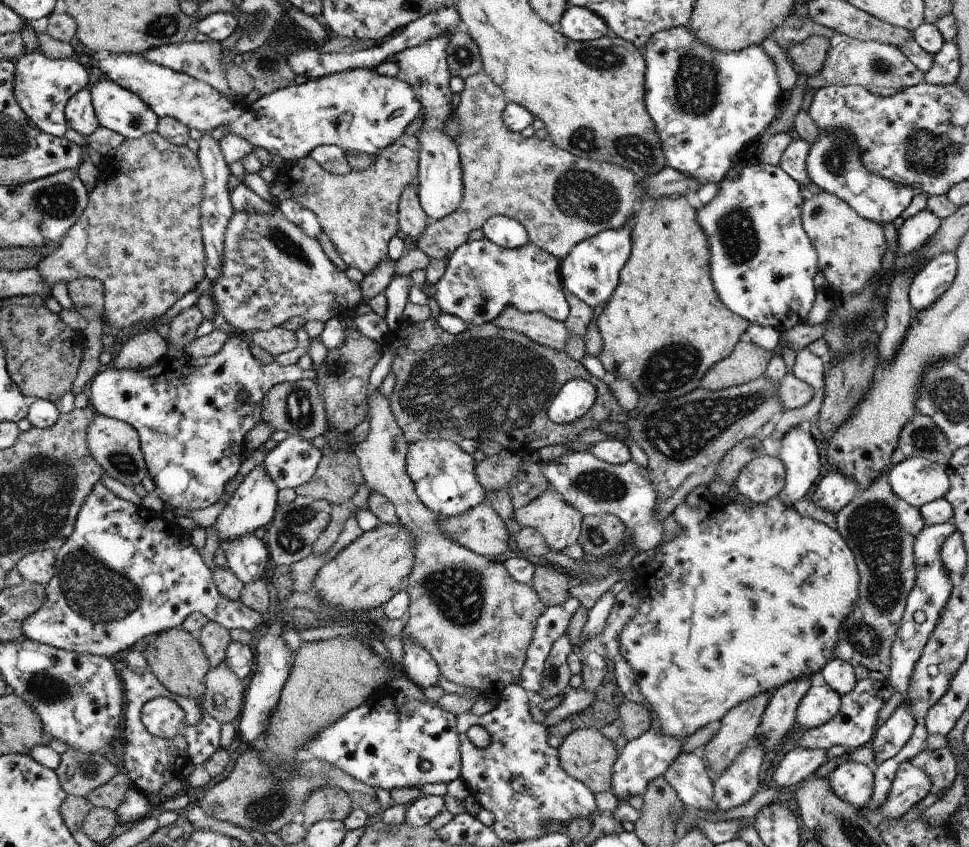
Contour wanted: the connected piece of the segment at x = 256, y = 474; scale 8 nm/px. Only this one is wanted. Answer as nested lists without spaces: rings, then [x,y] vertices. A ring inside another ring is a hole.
[[[257,466],[247,474],[214,524],[218,531],[220,543],[248,533],[254,533],[257,528],[262,528],[262,526],[268,526],[278,505],[278,490],[279,488],[266,469]]]

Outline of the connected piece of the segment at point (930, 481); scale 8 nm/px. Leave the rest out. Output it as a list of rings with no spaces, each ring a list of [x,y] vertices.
[[[922,457],[907,458],[893,465],[886,472],[886,479],[894,494],[917,509],[942,498],[950,488],[944,467]]]

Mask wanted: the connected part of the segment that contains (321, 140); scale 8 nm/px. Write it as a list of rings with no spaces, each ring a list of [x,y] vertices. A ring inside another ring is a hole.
[[[112,53],[94,56],[99,68],[114,82],[139,95],[160,117],[177,118],[189,129],[198,129],[201,133],[226,126],[224,135],[236,133],[249,140],[254,148],[262,146],[269,154],[278,154],[288,163],[295,163],[307,157],[320,145],[336,145],[345,151],[366,153],[376,156],[380,150],[390,146],[406,127],[420,115],[421,102],[416,98],[412,87],[399,77],[387,77],[374,69],[355,68],[329,74],[322,78],[308,79],[301,85],[292,84],[278,89],[269,95],[263,95],[257,101],[232,102],[221,95],[219,90],[207,82],[191,77],[171,68],[151,63],[138,53]]]

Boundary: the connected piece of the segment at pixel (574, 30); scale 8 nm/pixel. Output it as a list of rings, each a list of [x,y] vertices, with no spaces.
[[[568,6],[564,11],[560,32],[574,42],[591,41],[611,34],[608,25],[596,13],[574,6]]]

